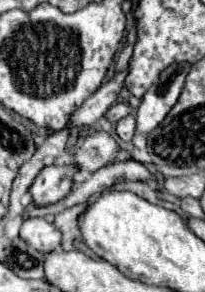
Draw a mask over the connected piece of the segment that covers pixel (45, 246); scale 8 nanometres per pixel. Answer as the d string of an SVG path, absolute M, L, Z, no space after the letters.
M41 217L23 221L19 235L27 245L31 245L33 249L37 249L41 253L51 253L51 251L59 249L59 245L61 245L59 229Z

